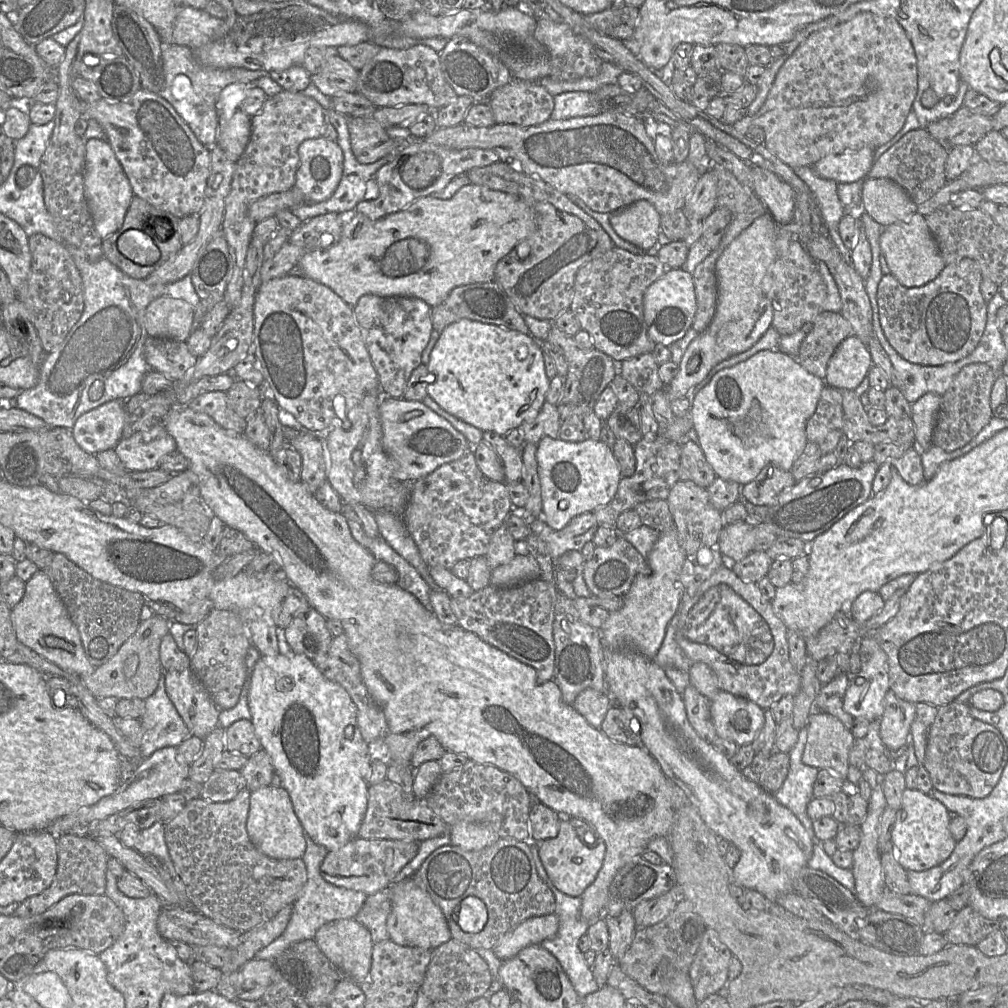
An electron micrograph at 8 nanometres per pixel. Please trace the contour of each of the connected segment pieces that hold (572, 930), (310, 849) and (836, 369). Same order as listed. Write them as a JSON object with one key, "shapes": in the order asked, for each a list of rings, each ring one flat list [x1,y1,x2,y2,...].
{"shapes":[[[530,841,530,849,533,854,539,877,549,887,555,897,556,907,554,913,557,915,559,923,557,934,551,939,544,940,540,943,540,945,555,956,562,966,563,971,567,975,575,992,579,996,584,997,600,988,594,979,592,969,586,964,583,953,578,947,579,938,587,933,587,930,590,926,590,923,583,919,580,913,581,898,566,895,553,885,539,857,539,842]],[[305,830,303,836,306,841,306,850,302,859,307,869,307,882,293,904,292,915,285,930,270,944,259,950,254,959,274,961,278,955,293,944,314,939,318,929,323,925,336,920,355,918,367,898,367,895,363,892,337,887,326,882,321,876,320,867,328,852,327,849,315,843]],[[852,334,841,342,831,357,825,383,835,389,854,391,872,366,867,345]]]}

